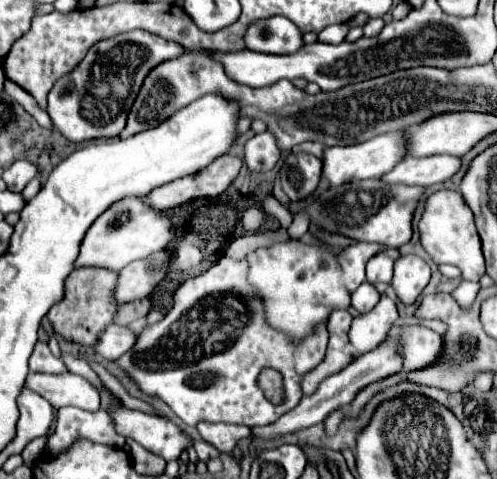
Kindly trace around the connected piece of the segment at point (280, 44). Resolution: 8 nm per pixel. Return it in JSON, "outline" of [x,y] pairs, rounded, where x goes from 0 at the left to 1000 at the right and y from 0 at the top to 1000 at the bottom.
{"outline":[[[547,33],[539,42],[511,46],[499,58],[491,88],[499,104],[535,113],[596,109],[596,100],[612,96],[604,58],[596,58],[596,50],[571,33]]]}

